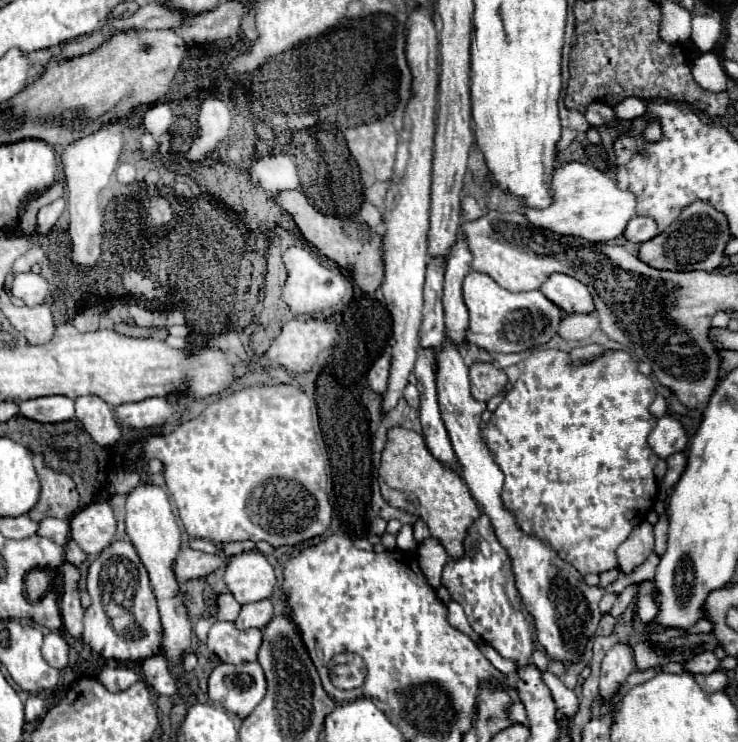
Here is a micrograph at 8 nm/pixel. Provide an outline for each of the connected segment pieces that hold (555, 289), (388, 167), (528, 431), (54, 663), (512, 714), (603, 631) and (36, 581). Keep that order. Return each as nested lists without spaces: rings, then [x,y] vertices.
[[[552,273],[542,283],[540,291],[550,301],[558,303],[558,307],[562,307],[562,311],[566,311],[566,313],[570,313],[570,311],[594,311],[594,303],[592,303],[592,295],[590,295],[588,287],[570,275]]]
[[[376,121],[346,129],[346,143],[360,171],[376,181],[390,181],[394,175],[394,159],[398,147],[398,133],[392,123]]]
[[[534,351],[518,367],[522,371],[518,381],[506,391],[482,431],[506,475],[504,505],[516,515],[522,531],[538,535],[582,575],[610,571],[616,567],[614,551],[646,519],[658,493],[652,473],[656,455],[648,445],[648,435],[656,423],[648,411],[656,397],[654,383],[638,371],[636,361],[626,351],[608,351],[582,365],[574,365],[564,351]]]
[[[48,633],[44,635],[42,643],[42,657],[46,663],[54,669],[64,669],[68,665],[68,643],[60,633]]]
[[[514,687],[510,689],[510,699],[512,699],[512,703],[508,707],[508,719],[512,723],[526,723],[526,709],[518,697],[518,689],[514,689]]]
[[[604,613],[602,615],[602,621],[598,625],[598,635],[610,635],[614,631],[614,625],[616,625],[616,617],[612,617],[610,613]]]
[[[34,569],[30,571],[28,579],[26,579],[26,589],[28,589],[28,597],[40,599],[52,585],[56,583],[56,575],[52,571],[42,571],[42,569]]]

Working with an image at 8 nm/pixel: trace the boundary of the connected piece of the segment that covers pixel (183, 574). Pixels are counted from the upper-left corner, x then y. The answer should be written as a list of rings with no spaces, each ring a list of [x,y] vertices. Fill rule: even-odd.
[[[182,549],[178,553],[174,573],[178,575],[178,581],[184,583],[188,579],[206,577],[206,575],[218,571],[222,565],[224,565],[224,559],[220,555],[194,551],[194,549]]]

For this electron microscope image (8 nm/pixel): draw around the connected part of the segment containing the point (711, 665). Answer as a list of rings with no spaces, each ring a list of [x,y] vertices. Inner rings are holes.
[[[706,651],[706,653],[696,655],[694,659],[682,663],[682,665],[686,667],[688,673],[694,673],[694,675],[698,675],[698,673],[714,673],[714,671],[720,669],[720,659],[714,653]]]

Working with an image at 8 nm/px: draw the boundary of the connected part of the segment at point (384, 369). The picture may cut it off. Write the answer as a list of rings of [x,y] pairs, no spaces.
[[[386,351],[386,355],[380,355],[378,361],[370,367],[370,373],[368,373],[370,389],[382,395],[388,387],[388,375],[390,375],[390,353]]]

